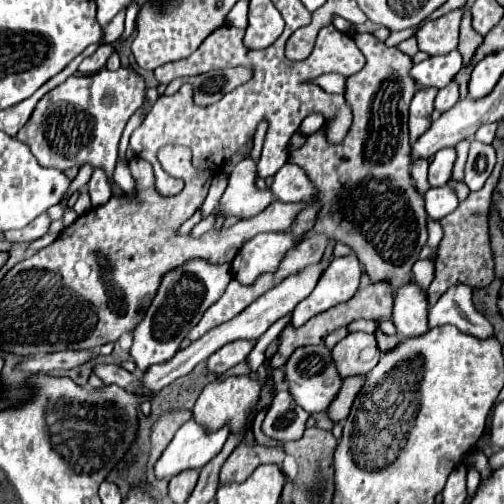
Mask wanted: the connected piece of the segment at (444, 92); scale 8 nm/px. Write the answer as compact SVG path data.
M449 83L447 87L443 87L439 93L437 93L437 97L435 97L435 109L437 111L447 111L449 107L453 107L455 103L459 101L459 89L457 89L457 85L455 83Z

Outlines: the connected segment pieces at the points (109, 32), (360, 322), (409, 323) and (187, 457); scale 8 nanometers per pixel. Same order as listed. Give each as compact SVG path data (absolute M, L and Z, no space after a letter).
M125 11L117 13L117 15L113 17L113 21L103 29L103 31L105 31L103 43L113 43L113 41L117 41L117 39L121 37L121 33L123 33L123 21L125 21Z
M357 319L357 321L353 321L353 323L349 323L349 325L347 325L349 333L355 333L355 331L373 333L373 331L375 331L375 327L377 327L377 323L375 323L375 321L369 321L369 319Z
M409 281L403 287L399 287L399 291L395 293L391 319L403 337L415 337L425 333L429 329L427 313L427 291L417 281Z
M193 419L187 421L171 439L167 449L155 463L155 477L157 479L171 479L173 475L187 471L187 469L201 469L207 465L225 445L229 437L227 427L219 429L213 435L207 435L201 425Z

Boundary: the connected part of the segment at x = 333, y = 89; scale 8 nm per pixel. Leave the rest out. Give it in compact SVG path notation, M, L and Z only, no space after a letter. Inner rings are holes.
M329 73L329 75L321 75L319 79L315 79L317 85L321 85L327 93L343 93L345 91L345 77Z

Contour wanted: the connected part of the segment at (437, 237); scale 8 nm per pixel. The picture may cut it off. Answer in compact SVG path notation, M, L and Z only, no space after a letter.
M429 221L427 225L428 240L427 245L436 249L443 238L443 229L438 221Z

